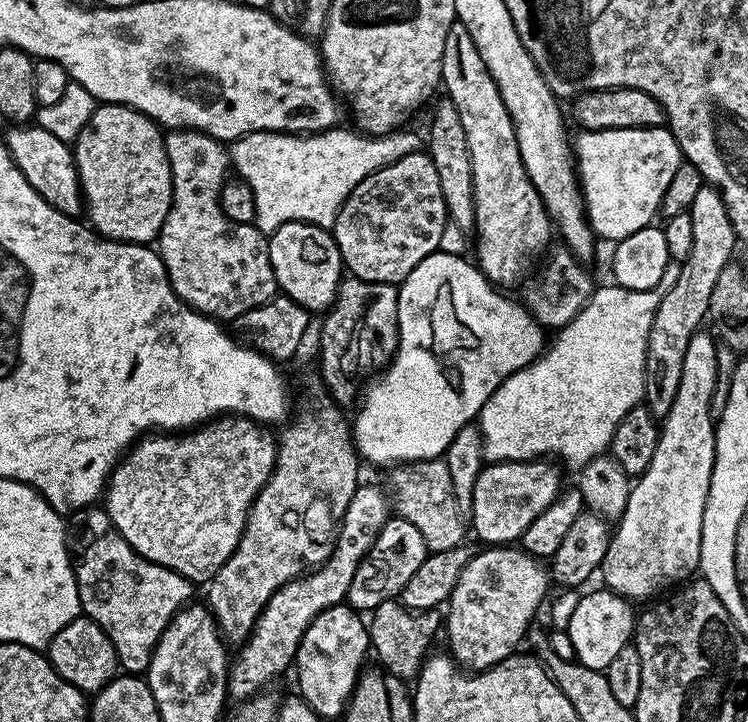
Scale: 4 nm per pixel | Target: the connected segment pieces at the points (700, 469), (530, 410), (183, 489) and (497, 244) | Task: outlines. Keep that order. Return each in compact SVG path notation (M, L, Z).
M707 331L696 332L694 338L690 338L690 346L686 346L682 382L678 382L678 394L674 394L674 406L670 408L670 414L664 416L659 425L660 437L654 458L650 458L650 466L646 466L643 474L632 484L626 510L608 541L602 577L608 583L605 584L607 591L616 592L629 602L648 602L659 597L665 590L687 581L693 575L691 572L695 573L700 566L702 518L716 461L716 426L711 416L711 396L715 388L718 344L713 333Z
M669 259L658 286L650 290L597 287L591 298L584 303L584 309L565 328L555 333L556 341L553 344L551 341L533 364L513 372L496 387L478 417L485 461L497 464L503 460L555 458L565 465L568 463L573 470L579 470L594 457L605 455L611 449L618 422L622 422L622 418L626 418L626 414L630 414L630 410L644 399L644 371L650 326L662 298L666 298L670 286L678 282L680 265L681 261Z
M225 414L183 434L148 434L136 441L112 469L102 497L112 525L142 558L166 566L187 580L207 582L234 554L248 521L248 512L276 464L277 437L249 416Z
M459 22L452 24L450 34L446 34L440 79L443 91L448 91L445 92L447 99L458 106L458 114L466 130L466 142L470 142L470 166L474 174L472 194L476 211L475 263L493 285L519 285L525 279L528 259L536 255L539 257L553 243L554 221L526 174L516 131L502 102L502 94L498 94L494 78L490 78L486 62L478 58L478 50L474 50L474 41L466 26Z

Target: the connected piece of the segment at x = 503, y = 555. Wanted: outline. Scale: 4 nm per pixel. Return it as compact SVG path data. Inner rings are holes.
M488 546L483 550L477 551L476 557L458 574L442 624L443 631L448 631L447 651L469 673L492 668L525 643L528 629L535 621L532 619L550 585L549 569L519 547Z

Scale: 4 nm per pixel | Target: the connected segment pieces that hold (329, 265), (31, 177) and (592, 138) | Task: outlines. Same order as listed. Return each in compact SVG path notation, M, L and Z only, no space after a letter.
M301 220L286 222L268 236L268 253L277 289L283 295L298 302L312 314L323 313L336 303L336 292L340 289L342 279L342 261L336 237L329 229Z
M12 126L7 130L8 153L12 155L18 170L22 170L26 182L30 182L36 193L62 214L79 217L82 212L82 193L76 157L70 145L62 142L62 138L54 138L50 130L42 130L39 126Z
M667 127L659 128L631 128L630 130L598 130L597 132L579 133L580 137L574 140L574 155L576 157L576 171L580 177L580 190L584 193L584 206L588 214L588 223L592 226L592 231L597 237L600 236L604 240L612 240L611 242L619 242L625 240L630 234L634 234L638 230L649 227L653 223L652 219L657 219L660 203L662 202L662 194L666 194L666 186L670 186L670 178L674 178L674 170L678 170L678 166L682 163L680 155L680 147L675 138Z

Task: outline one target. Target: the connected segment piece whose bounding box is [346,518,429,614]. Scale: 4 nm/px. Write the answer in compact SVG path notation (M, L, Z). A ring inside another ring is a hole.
M399 518L387 520L362 562L358 562L358 570L354 570L354 582L350 582L346 597L348 607L361 614L371 614L382 602L397 599L402 586L406 586L409 578L417 572L418 566L422 566L428 553L426 542L422 542L422 534L418 534L412 523Z

